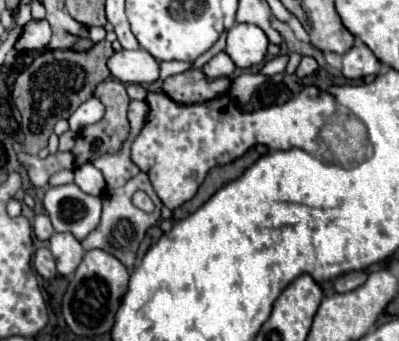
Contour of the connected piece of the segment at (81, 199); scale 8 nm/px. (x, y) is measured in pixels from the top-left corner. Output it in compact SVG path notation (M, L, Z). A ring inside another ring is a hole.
M76 184L50 188L44 196L44 208L56 232L72 232L84 240L100 222L100 198L84 194Z

